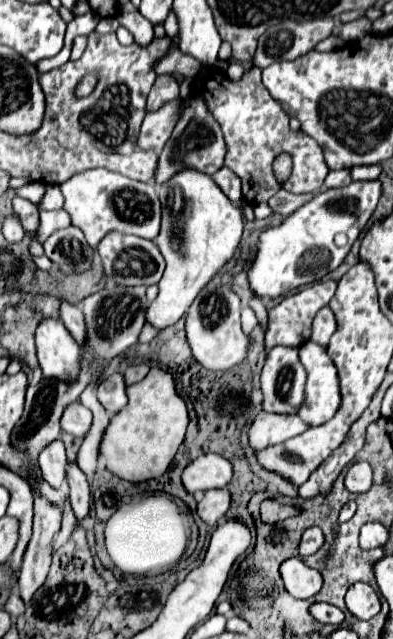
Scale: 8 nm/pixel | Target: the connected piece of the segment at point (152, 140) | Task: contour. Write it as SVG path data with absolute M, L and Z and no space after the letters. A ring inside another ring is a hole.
M179 98L163 104L159 110L155 112L147 112L145 120L143 120L143 128L141 128L141 136L139 136L139 146L143 150L149 148L157 148L157 152L161 152L161 148L165 146L165 142L169 140L175 124L177 124L177 116L179 116Z

